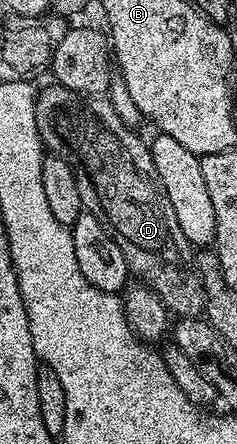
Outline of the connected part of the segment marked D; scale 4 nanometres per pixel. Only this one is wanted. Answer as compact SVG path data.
M51 85L39 92L36 97L36 120L40 141L51 154L62 157L74 169L78 181L78 193L82 197L85 212L98 221L118 241L118 249L128 262L128 270L136 275L143 286L149 287L163 302L173 316L195 319L204 314L204 286L200 275L194 270L194 248L186 241L182 233L182 225L178 225L178 217L174 217L174 205L170 205L170 197L166 197L166 189L162 189L162 181L158 177L158 169L154 169L152 153L147 142L144 143L114 113L112 100L98 95L79 95L74 89L66 89L59 85Z

